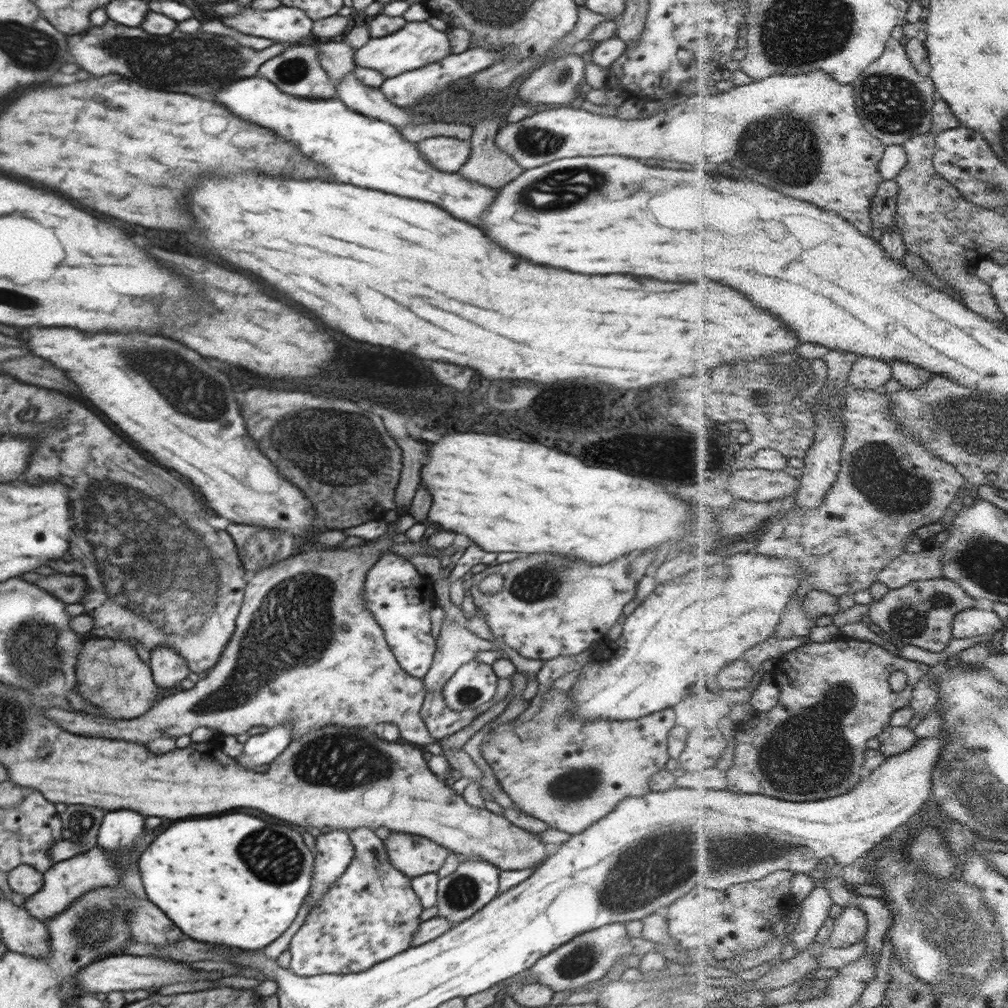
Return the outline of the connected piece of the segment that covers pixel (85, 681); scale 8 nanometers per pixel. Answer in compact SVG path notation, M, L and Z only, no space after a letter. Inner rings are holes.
M89 638L85 640L78 658L77 692L100 707L106 718L139 718L157 702L158 685L153 680L151 668L139 658L129 643L110 638Z

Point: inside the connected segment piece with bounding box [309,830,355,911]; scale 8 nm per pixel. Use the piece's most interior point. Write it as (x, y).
(334, 850)

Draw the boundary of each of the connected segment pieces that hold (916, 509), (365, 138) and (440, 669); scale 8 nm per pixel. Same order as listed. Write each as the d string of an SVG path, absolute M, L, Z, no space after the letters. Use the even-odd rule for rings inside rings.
M850 386L848 394L847 406L843 409L847 441L838 482L828 493L822 507L790 510L785 517L775 521L761 536L757 549L758 554L800 561L807 572L794 603L788 607L774 636L780 640L808 637L816 627L816 619L806 613L806 600L815 589L830 592L836 597L870 591L874 583L879 582L880 573L906 550L912 534L921 526L940 522L967 485L966 477L951 462L936 456L923 442L899 427L893 413L892 399L886 390Z
M246 78L222 86L216 102L224 104L232 114L258 126L278 132L306 158L322 164L338 183L350 183L391 195L423 200L446 209L460 220L478 224L483 212L495 199L497 189L472 182L457 172L436 170L417 149L417 143L406 141L400 129L382 120L368 118L348 109L337 98L304 100L282 92L262 78Z
M444 614L433 663L430 670L422 678L425 691L427 693L433 692L433 690L442 692L443 686L459 666L472 662L477 658L478 652L486 651L496 651L502 655L502 659L509 657L494 642L480 639L465 626L450 622Z

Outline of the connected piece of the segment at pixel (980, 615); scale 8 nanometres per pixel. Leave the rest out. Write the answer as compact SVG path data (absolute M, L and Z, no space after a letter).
M972 608L960 612L954 621L955 638L965 639L984 634L996 634L1004 628L1004 620L996 610Z

